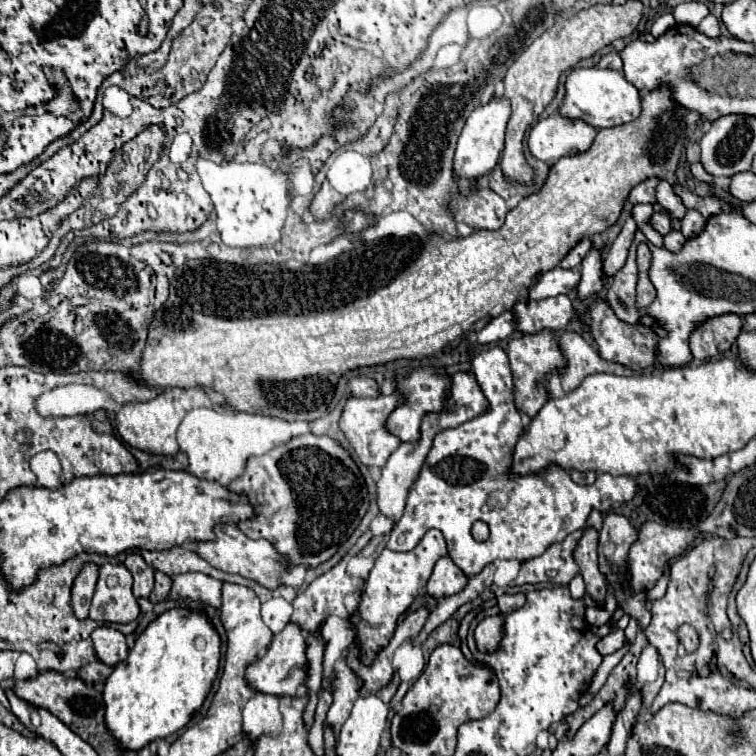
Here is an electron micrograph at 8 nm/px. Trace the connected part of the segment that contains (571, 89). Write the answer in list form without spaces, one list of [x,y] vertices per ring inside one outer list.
[[[574,69],[566,79],[566,97],[560,107],[560,113],[574,119],[584,119],[586,123],[604,129],[630,123],[640,115],[640,95],[638,89],[626,81],[620,71],[612,69]]]

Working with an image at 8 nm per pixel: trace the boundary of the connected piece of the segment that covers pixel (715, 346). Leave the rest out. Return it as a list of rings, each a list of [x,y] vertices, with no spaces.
[[[726,313],[710,317],[700,323],[690,335],[690,349],[696,359],[716,357],[722,351],[728,351],[740,333],[740,317]]]

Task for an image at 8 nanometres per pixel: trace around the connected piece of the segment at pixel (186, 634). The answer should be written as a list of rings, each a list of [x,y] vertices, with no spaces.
[[[174,607],[158,615],[144,633],[136,639],[134,647],[128,653],[128,659],[118,663],[112,675],[106,679],[104,687],[104,703],[106,703],[106,725],[110,733],[126,747],[126,749],[142,749],[154,739],[164,739],[174,731],[182,729],[190,717],[202,707],[208,697],[214,679],[220,667],[222,639],[216,627],[202,611],[190,611],[186,607]]]

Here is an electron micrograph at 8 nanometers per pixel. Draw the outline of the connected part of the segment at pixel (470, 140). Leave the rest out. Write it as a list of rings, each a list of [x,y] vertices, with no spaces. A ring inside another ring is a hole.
[[[492,99],[486,105],[480,105],[472,111],[472,115],[466,119],[466,125],[462,129],[462,135],[456,145],[454,155],[454,177],[468,179],[470,183],[480,179],[482,175],[490,173],[500,159],[500,153],[504,149],[504,131],[506,123],[510,119],[510,101],[508,99]]]

